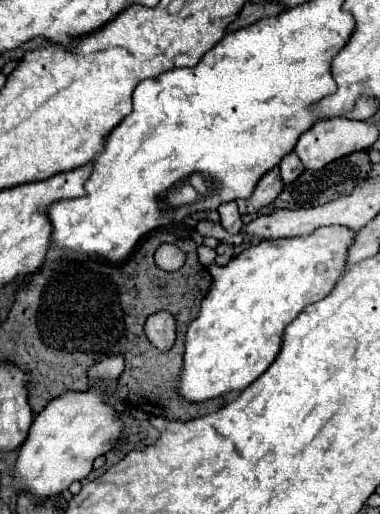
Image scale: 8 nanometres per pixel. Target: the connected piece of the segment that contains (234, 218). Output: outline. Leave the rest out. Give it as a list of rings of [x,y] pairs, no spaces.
[[[236,202],[220,204],[218,212],[220,212],[220,224],[224,230],[228,230],[230,234],[238,234],[242,230],[242,220],[240,220],[240,212],[236,208]]]

